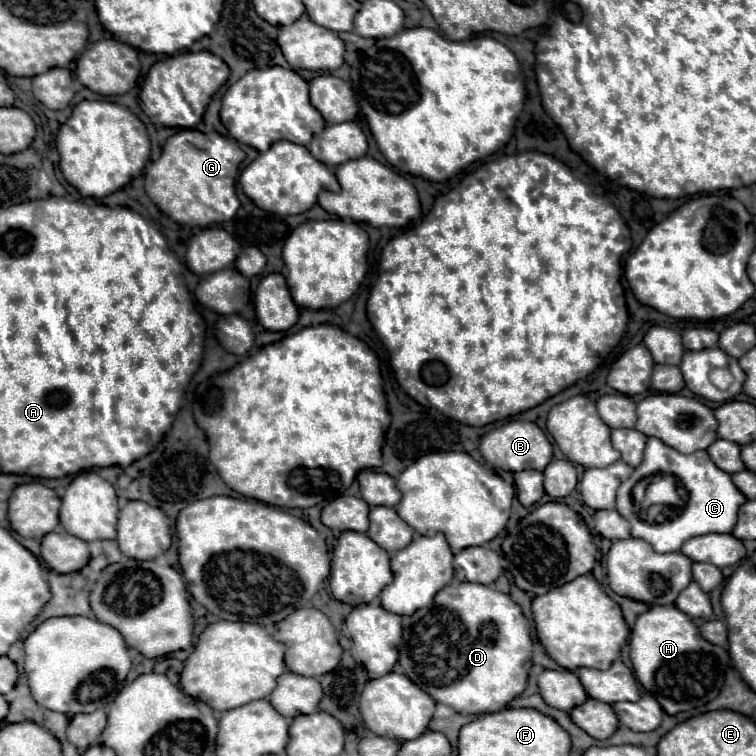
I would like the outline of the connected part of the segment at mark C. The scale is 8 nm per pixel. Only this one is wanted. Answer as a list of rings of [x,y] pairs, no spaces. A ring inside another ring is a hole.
[[[648,438],[646,450],[644,450],[644,460],[638,468],[634,468],[632,476],[620,484],[618,488],[618,498],[616,498],[616,510],[630,522],[632,536],[642,538],[652,544],[656,552],[676,552],[682,548],[682,544],[694,536],[710,534],[710,532],[722,532],[728,534],[732,532],[738,516],[738,508],[746,502],[746,496],[734,488],[734,482],[728,472],[722,472],[708,456],[706,450],[698,450],[692,454],[680,454],[674,448],[668,448],[662,444],[658,438]],[[654,474],[672,474],[680,478],[684,488],[688,490],[688,502],[686,506],[678,512],[676,518],[666,520],[664,524],[650,524],[644,522],[636,512],[634,512],[634,502],[632,502],[632,488],[638,480]]]

